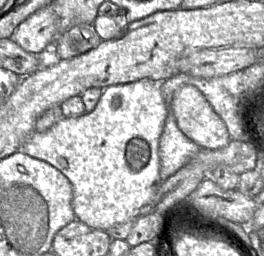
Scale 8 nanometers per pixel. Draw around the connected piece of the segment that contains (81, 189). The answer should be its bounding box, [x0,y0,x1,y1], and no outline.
[19,78,166,231]

